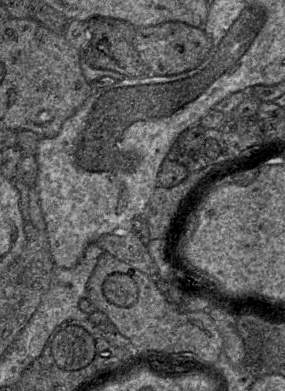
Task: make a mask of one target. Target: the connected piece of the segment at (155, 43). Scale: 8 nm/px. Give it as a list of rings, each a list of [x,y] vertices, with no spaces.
[[[164,22],[136,28],[133,46],[149,75],[165,76],[180,74],[199,66],[211,50],[211,39],[203,27],[193,27],[183,22]]]

